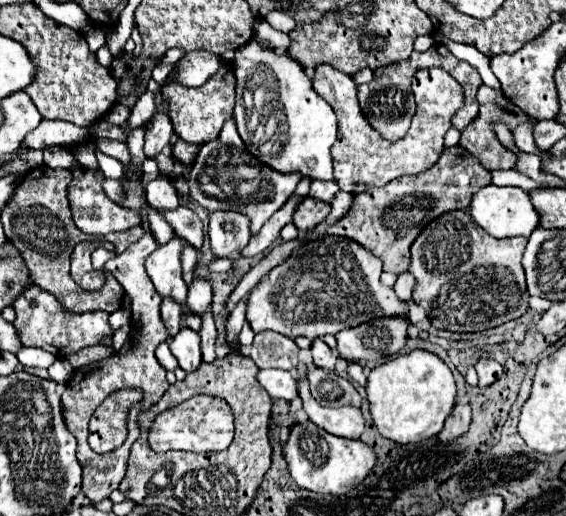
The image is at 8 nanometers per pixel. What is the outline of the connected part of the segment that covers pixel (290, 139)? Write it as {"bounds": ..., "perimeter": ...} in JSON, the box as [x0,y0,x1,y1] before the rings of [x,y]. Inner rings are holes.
{"bounds":[234,39,338,181],"perimeter":[[[250,39],[246,45],[242,45],[242,49],[236,49],[234,75],[236,75],[234,121],[248,151],[254,157],[258,157],[262,163],[270,165],[272,169],[278,169],[280,173],[298,171],[312,179],[334,181],[330,147],[338,133],[338,119],[332,107],[312,89],[306,69],[296,59],[292,59],[288,51],[278,53],[272,47],[268,49],[260,45],[256,39]],[[258,67],[272,69],[276,83],[278,83],[274,99],[264,105],[262,115],[256,109],[248,111],[242,99],[246,81],[252,77],[252,71]],[[260,121],[262,121],[262,131],[260,131]]]}

